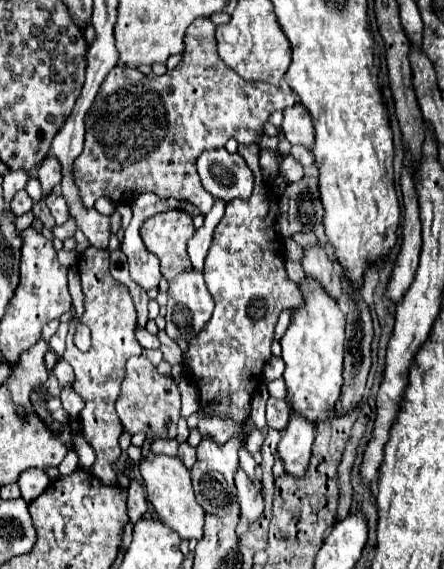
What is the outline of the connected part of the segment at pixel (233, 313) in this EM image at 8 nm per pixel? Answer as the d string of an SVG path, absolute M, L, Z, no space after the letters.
M250 143L250 145L238 145L238 153L246 159L248 167L252 169L254 173L254 191L250 195L250 199L234 199L226 205L226 213L224 217L220 219L220 223L216 225L214 229L214 239L212 239L212 245L210 245L210 251L208 251L208 257L206 257L206 263L204 263L204 275L206 275L206 285L208 289L216 289L216 309L214 309L214 315L212 319L206 323L206 327L194 337L190 339L188 343L188 351L184 351L184 357L182 357L182 367L184 367L184 375L196 383L198 387L198 393L200 393L200 413L204 417L218 417L222 421L234 421L238 425L244 425L244 421L250 417L250 399L252 395L256 393L256 389L262 385L262 367L264 363L272 357L272 351L270 351L270 345L274 341L274 327L276 327L276 321L278 321L278 315L280 311L284 309L290 309L290 307L302 307L304 299L302 299L302 293L300 289L286 277L286 269L284 269L284 255L282 255L282 239L278 239L278 233L276 233L276 219L278 219L278 213L280 213L280 197L274 193L274 185L262 177L262 171L260 171L260 163L258 163L258 157L260 157L260 149L256 143Z

